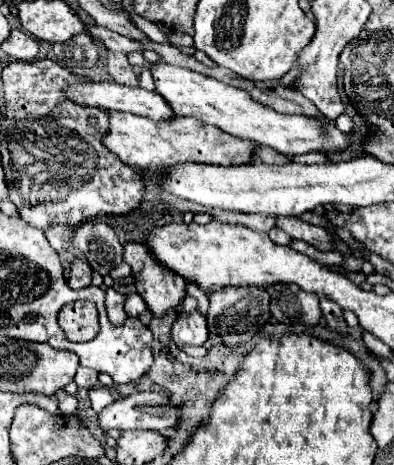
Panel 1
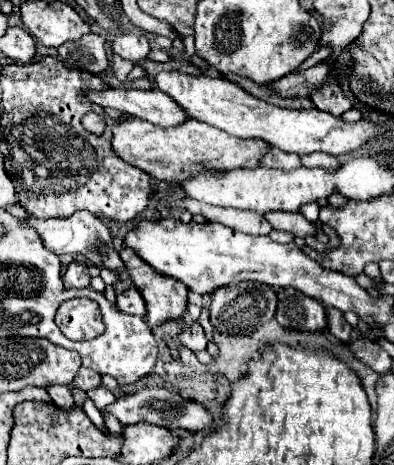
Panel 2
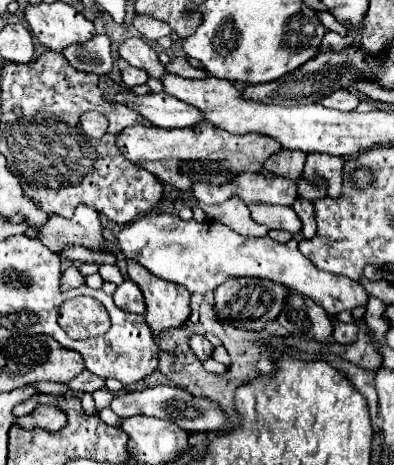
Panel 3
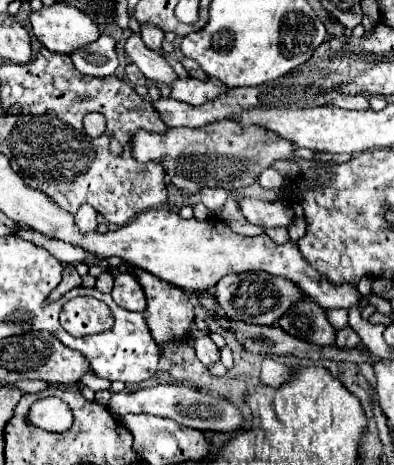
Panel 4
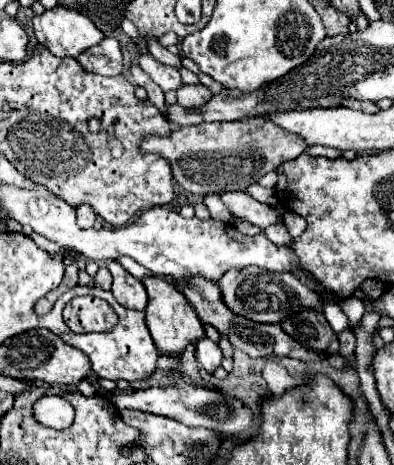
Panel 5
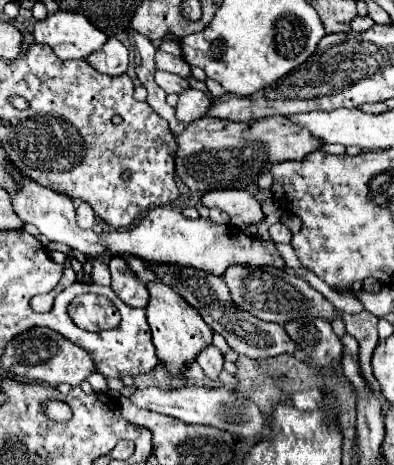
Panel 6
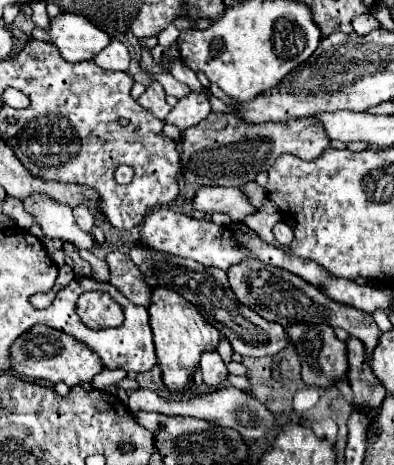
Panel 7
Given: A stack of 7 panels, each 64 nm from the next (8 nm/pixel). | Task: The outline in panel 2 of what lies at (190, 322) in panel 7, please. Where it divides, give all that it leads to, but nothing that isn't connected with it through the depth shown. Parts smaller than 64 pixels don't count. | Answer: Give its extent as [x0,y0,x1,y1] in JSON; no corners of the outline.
[120,248,188,326]

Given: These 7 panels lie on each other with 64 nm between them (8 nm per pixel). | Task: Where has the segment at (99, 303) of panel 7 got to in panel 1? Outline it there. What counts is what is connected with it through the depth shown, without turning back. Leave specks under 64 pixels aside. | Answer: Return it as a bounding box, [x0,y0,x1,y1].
[58,302,100,342]

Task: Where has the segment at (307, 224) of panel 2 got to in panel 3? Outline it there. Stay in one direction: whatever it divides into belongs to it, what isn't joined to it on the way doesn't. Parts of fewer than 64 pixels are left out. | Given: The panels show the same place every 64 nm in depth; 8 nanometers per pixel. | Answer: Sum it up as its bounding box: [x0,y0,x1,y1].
[250,206,302,234]

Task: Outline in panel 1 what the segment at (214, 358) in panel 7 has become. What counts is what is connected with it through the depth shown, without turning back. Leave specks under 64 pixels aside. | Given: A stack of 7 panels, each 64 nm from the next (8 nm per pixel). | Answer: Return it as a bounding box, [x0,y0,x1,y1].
[172,308,208,346]

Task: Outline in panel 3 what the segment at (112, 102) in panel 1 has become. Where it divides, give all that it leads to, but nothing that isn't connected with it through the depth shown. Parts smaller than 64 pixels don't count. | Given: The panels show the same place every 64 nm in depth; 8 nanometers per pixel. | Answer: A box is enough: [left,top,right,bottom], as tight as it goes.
[108,90,202,128]

